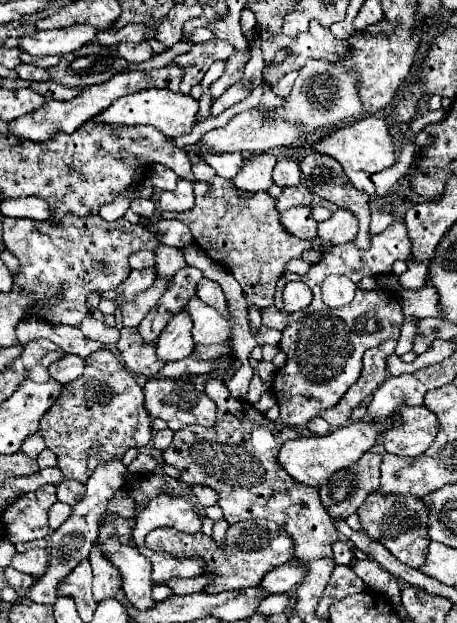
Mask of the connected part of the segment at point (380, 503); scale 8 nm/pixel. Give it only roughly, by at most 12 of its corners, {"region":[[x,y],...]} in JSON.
{"region":[[373,491],[357,509],[367,535],[421,567],[429,545],[423,497]]}

